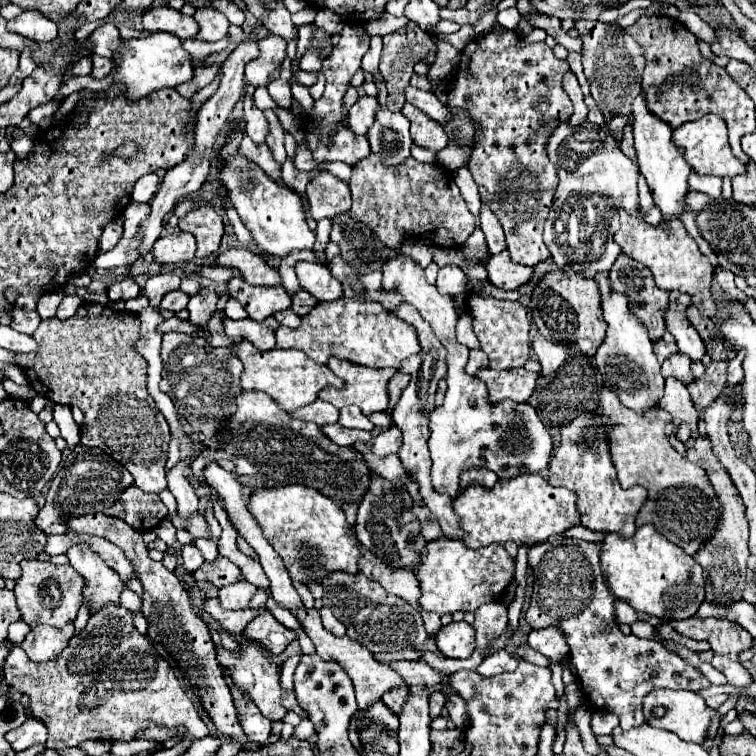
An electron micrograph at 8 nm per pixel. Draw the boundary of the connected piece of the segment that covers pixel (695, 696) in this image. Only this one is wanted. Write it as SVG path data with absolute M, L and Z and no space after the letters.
M655 689L655 691L651 691L643 699L643 713L645 713L645 719L647 719L647 723L651 727L671 731L671 733L679 735L683 741L697 743L697 745L701 745L707 739L709 727L711 727L713 719L717 717L717 711L707 707L705 699L699 693L671 691L671 689Z

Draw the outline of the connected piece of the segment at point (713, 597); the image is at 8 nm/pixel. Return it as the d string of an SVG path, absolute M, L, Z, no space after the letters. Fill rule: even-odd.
M697 437L693 449L697 451L697 457L699 457L703 469L707 471L711 485L715 487L721 507L723 507L719 529L715 531L711 541L699 551L699 555L695 555L695 559L703 567L705 593L707 593L705 599L709 603L729 607L731 603L737 603L743 599L741 595L743 595L743 587L745 587L745 571L747 571L747 559L749 559L749 545L747 545L749 543L749 527L747 527L747 519L745 519L745 511L743 511L743 501L739 499L739 493L735 491L731 477L727 475L727 471L719 463L719 459L713 455L711 441L705 437ZM709 549L715 549L715 551L709 551Z

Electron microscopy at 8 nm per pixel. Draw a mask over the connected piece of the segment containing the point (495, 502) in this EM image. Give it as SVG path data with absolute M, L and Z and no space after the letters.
M519 475L515 479L499 479L489 491L479 485L463 489L453 503L453 509L461 519L461 527L467 531L463 543L471 549L505 541L533 545L579 525L575 499L577 495L573 491L551 487L541 475Z

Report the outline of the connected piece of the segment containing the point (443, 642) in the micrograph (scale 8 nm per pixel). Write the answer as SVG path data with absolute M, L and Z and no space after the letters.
M465 621L449 623L439 629L435 641L445 657L469 657L475 651L475 627Z

